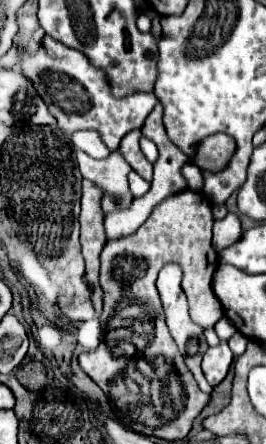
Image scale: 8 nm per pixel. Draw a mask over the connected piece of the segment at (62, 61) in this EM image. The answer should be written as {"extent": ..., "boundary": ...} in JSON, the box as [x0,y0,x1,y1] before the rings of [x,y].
{"extent":[19,36,157,152],"boundary":[[[43,36],[43,42],[37,50],[23,50],[19,60],[21,74],[37,88],[37,94],[45,100],[51,116],[57,118],[57,126],[65,134],[73,134],[77,130],[95,130],[99,132],[103,144],[113,152],[117,150],[121,138],[131,130],[141,130],[145,118],[157,104],[153,92],[149,94],[129,94],[125,98],[113,98],[109,94],[109,86],[105,74],[95,70],[81,52],[73,52],[63,44],[57,44],[51,36]]]}

